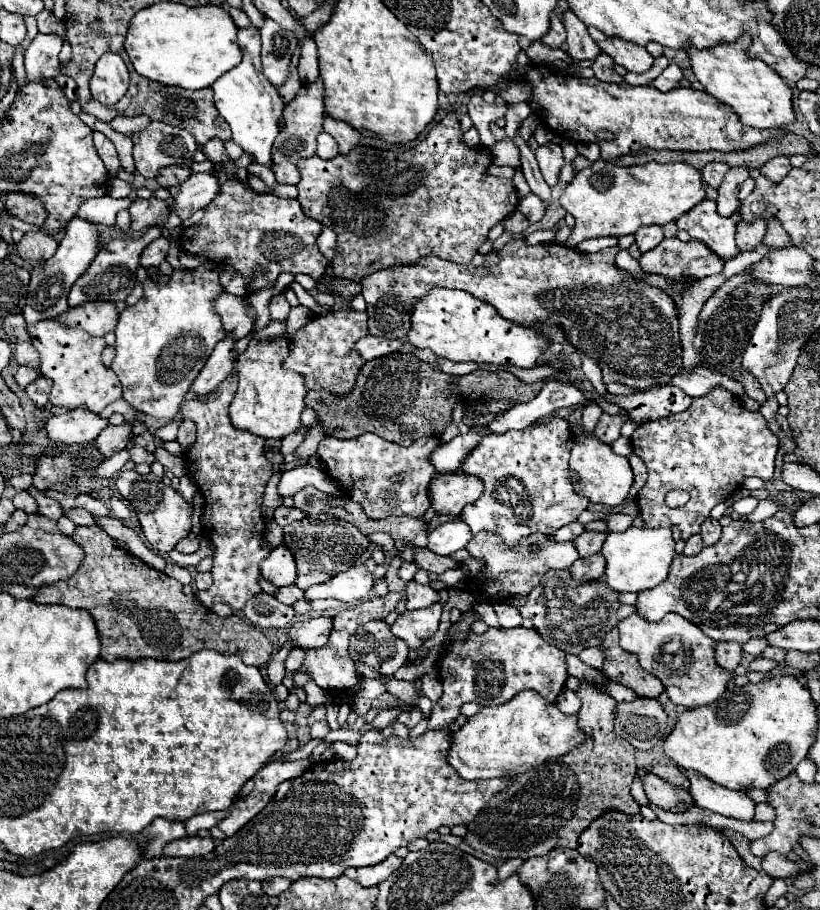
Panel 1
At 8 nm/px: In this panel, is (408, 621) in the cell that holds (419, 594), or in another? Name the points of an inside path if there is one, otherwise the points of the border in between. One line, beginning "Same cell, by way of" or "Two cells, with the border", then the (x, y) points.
Two cells, with the border (407, 610), (423, 609), (429, 607), (430, 605), (433, 605), (434, 603), (436, 603), (436, 601), (439, 601), (439, 592)

